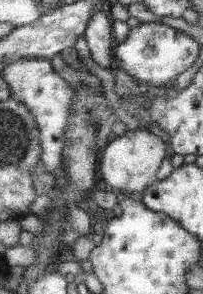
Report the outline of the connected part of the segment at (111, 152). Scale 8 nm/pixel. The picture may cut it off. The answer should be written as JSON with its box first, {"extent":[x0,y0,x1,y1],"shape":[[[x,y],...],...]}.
{"extent":[100,130,168,194],"shape":[[[126,130],[122,136],[106,145],[102,152],[100,167],[102,178],[111,190],[143,194],[156,181],[162,159],[167,158],[168,145],[150,131]]]}

